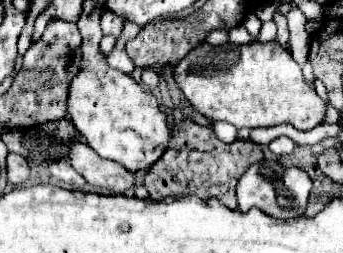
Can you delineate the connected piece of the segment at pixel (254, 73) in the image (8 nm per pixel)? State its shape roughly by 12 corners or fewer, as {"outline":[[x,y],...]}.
{"outline":[[200,44],[182,94],[236,128],[322,124],[290,48]]}

